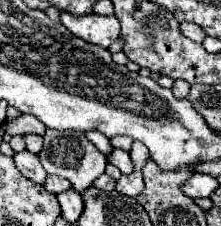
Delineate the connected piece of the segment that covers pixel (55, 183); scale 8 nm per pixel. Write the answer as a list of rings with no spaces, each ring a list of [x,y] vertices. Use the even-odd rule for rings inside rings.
[[[47,176],[45,184],[43,184],[51,194],[59,194],[59,192],[65,192],[71,188],[71,184],[65,180],[65,178],[59,178],[59,176]]]

